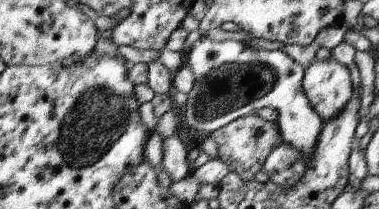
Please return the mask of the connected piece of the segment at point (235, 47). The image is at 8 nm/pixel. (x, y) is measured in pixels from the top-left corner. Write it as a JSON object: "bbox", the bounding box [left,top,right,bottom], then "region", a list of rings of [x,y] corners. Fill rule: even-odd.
{"bbox":[181,37,321,163],"region":[[[205,37],[195,41],[187,51],[187,67],[195,79],[181,109],[185,115],[185,127],[189,131],[195,129],[203,131],[203,135],[211,135],[227,123],[267,107],[277,111],[277,129],[281,141],[299,151],[305,163],[309,161],[321,131],[321,117],[317,117],[307,97],[303,95],[303,67],[289,55],[283,51],[249,47],[239,41],[213,41]]]}

